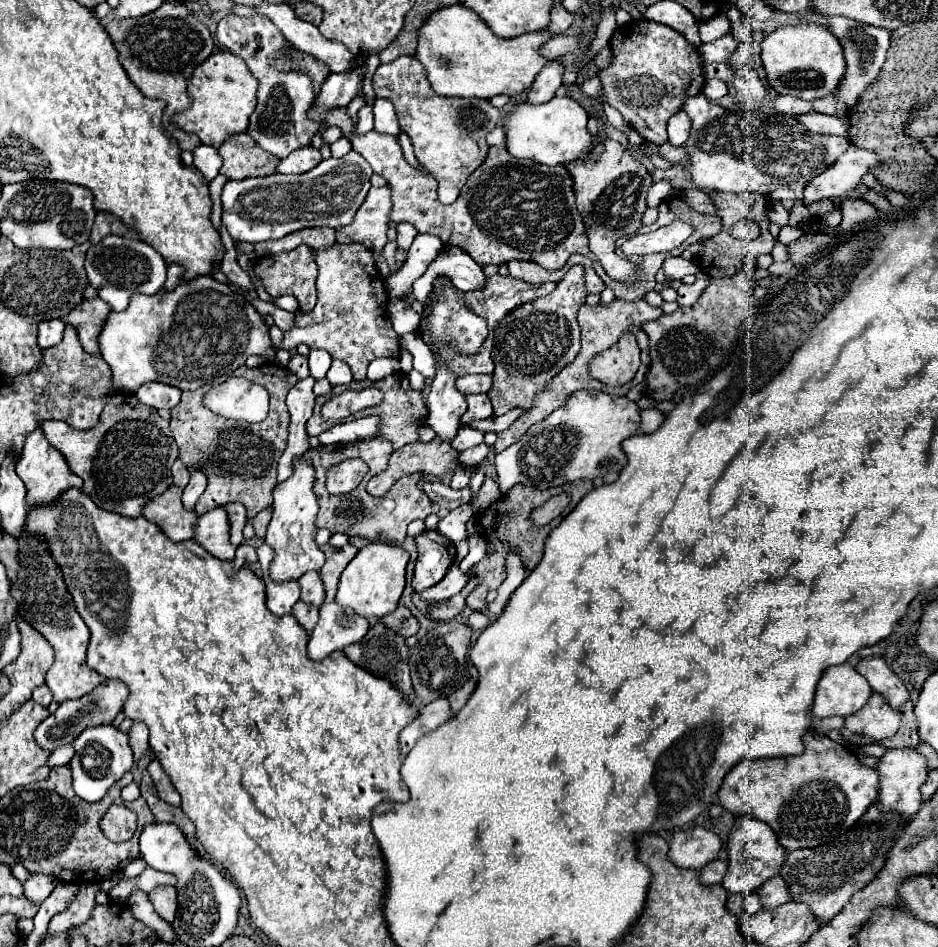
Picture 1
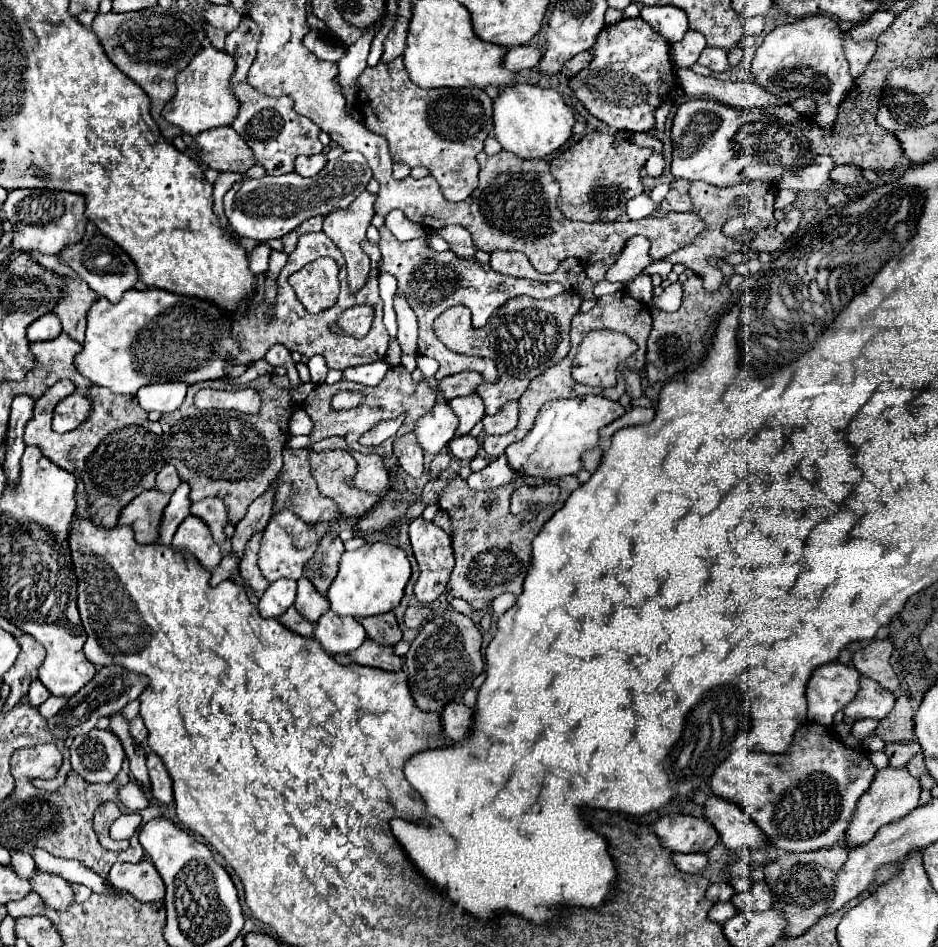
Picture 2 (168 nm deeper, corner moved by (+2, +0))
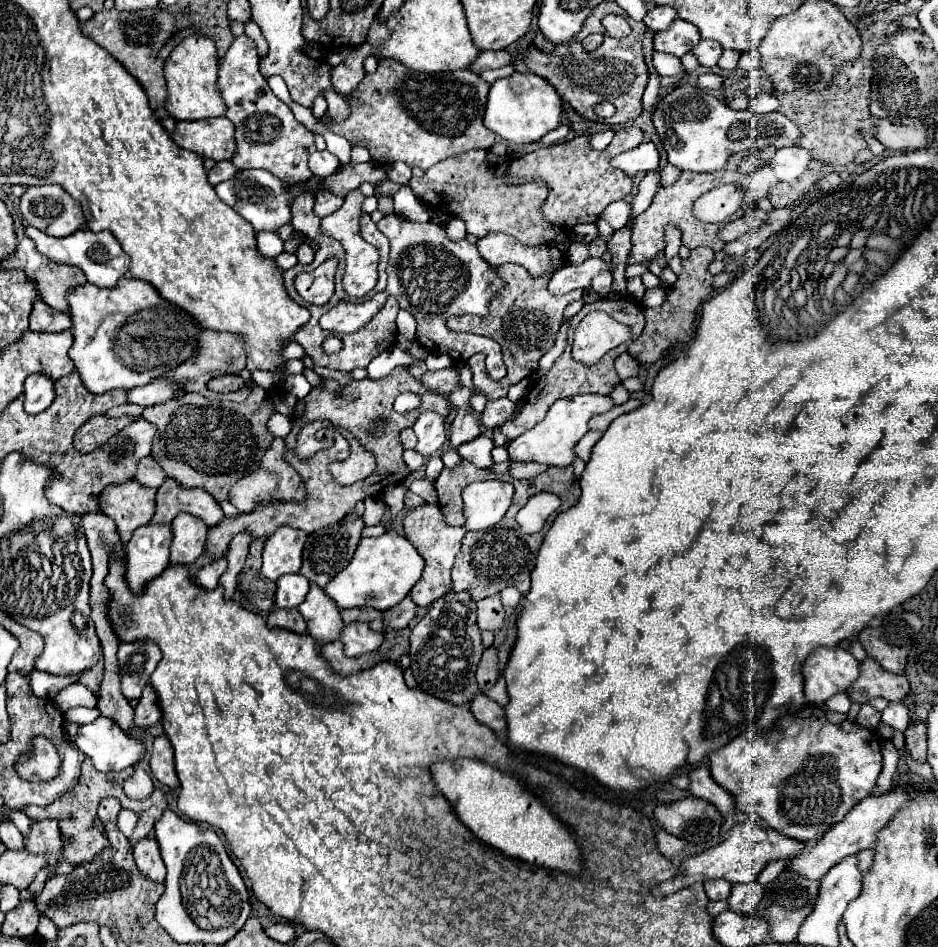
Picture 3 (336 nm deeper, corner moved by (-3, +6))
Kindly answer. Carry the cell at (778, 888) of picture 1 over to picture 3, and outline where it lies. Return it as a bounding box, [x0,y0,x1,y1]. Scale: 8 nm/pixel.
[727,881,763,915]

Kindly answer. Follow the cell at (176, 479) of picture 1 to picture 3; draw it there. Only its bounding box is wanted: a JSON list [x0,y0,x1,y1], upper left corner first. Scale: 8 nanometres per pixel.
[135,457,167,487]

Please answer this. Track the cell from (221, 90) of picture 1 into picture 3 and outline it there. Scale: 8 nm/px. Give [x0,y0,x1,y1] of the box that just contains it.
[163,35,225,121]

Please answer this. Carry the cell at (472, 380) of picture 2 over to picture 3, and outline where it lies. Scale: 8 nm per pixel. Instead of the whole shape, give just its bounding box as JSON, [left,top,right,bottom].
[419,367,459,395]

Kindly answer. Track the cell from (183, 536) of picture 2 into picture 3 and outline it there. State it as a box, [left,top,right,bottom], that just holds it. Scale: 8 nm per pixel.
[169,513,209,565]

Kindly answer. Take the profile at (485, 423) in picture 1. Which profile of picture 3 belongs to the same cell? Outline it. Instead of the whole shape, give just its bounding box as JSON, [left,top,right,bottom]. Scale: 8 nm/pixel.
[481,397,515,429]

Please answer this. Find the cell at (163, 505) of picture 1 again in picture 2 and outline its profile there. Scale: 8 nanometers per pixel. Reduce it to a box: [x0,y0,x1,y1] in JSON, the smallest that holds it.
[118,489,172,543]

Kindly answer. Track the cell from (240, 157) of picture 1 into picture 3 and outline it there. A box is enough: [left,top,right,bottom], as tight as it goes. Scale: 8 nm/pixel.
[171,117,235,161]

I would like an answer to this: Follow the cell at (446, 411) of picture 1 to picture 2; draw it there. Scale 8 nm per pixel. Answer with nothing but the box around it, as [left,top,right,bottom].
[416,399,458,453]

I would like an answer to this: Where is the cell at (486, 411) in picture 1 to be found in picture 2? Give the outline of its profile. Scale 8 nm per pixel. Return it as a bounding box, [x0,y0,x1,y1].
[450,395,486,435]

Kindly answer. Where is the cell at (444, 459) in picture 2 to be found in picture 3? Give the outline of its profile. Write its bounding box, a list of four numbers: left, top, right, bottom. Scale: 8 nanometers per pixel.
[403,449,427,473]

